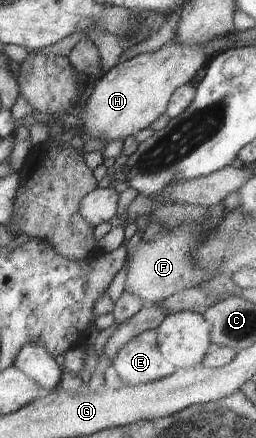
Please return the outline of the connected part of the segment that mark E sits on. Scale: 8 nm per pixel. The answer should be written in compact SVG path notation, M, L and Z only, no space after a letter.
M157 329L136 335L126 343L112 360L120 381L130 386L151 383L171 375L176 366L160 352Z

